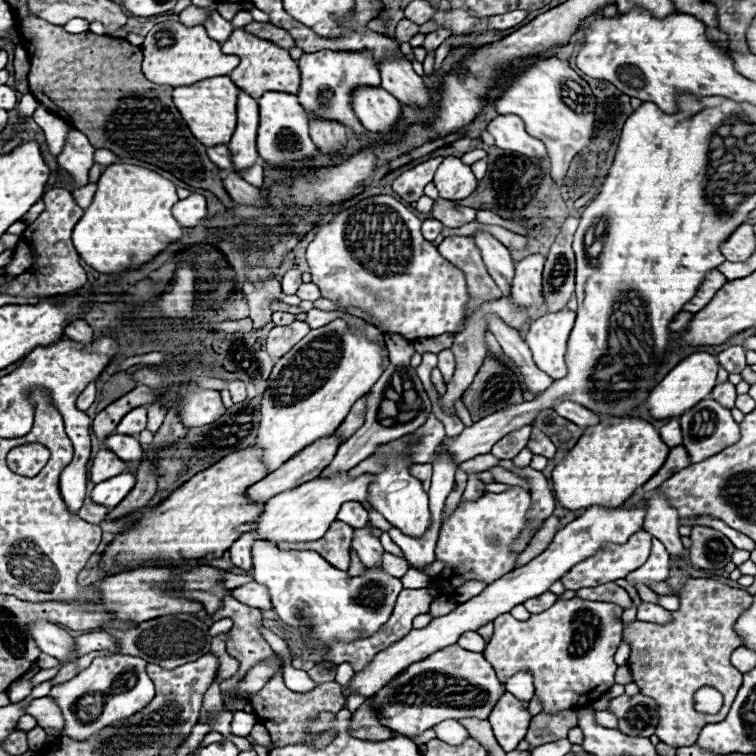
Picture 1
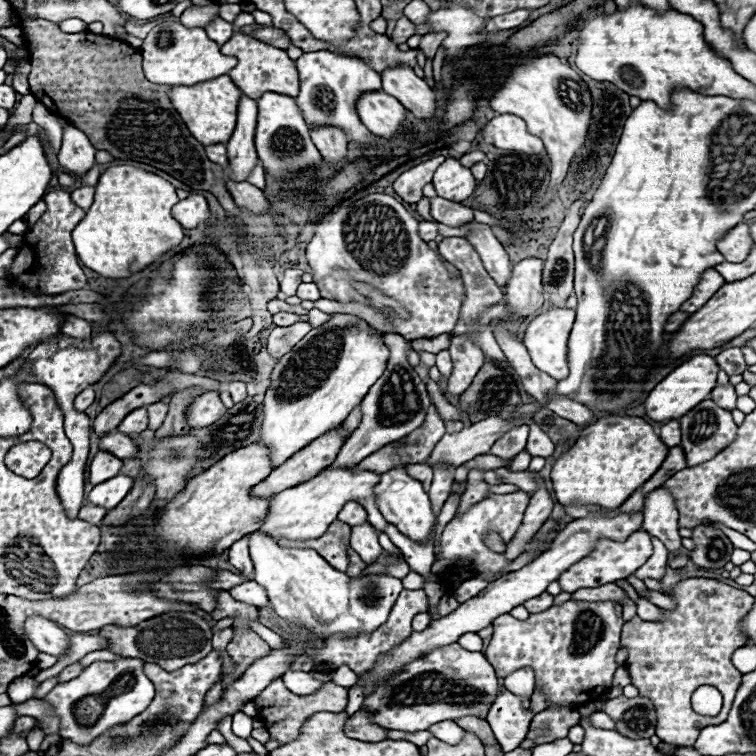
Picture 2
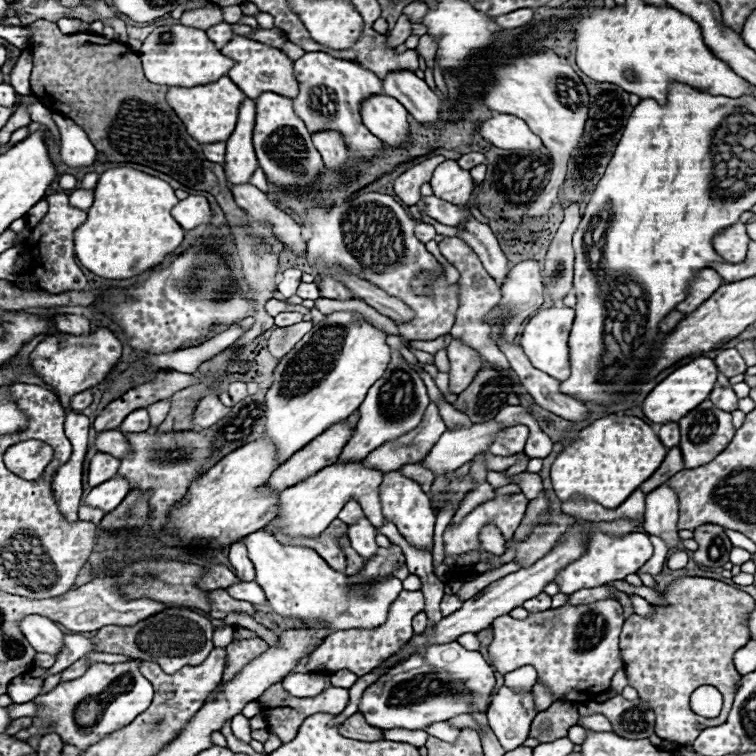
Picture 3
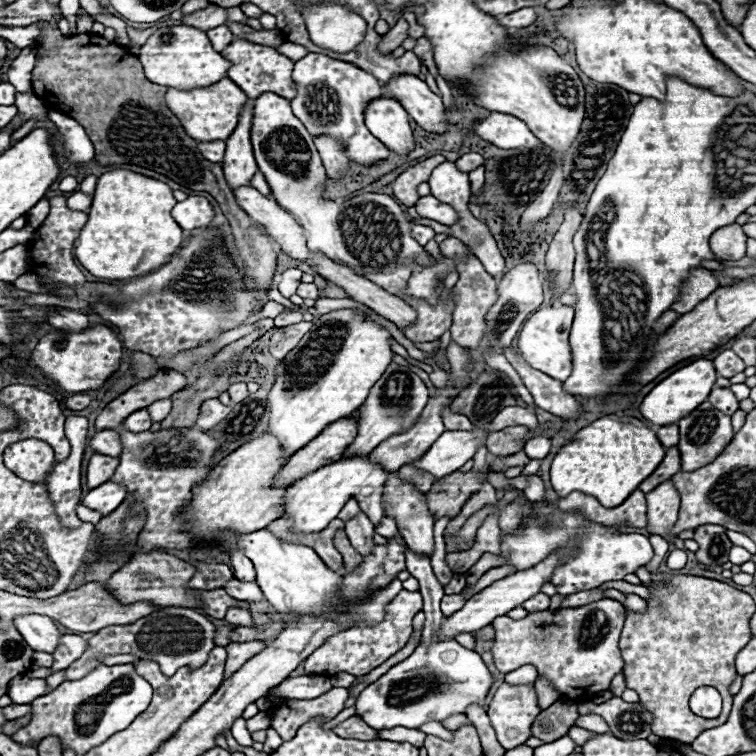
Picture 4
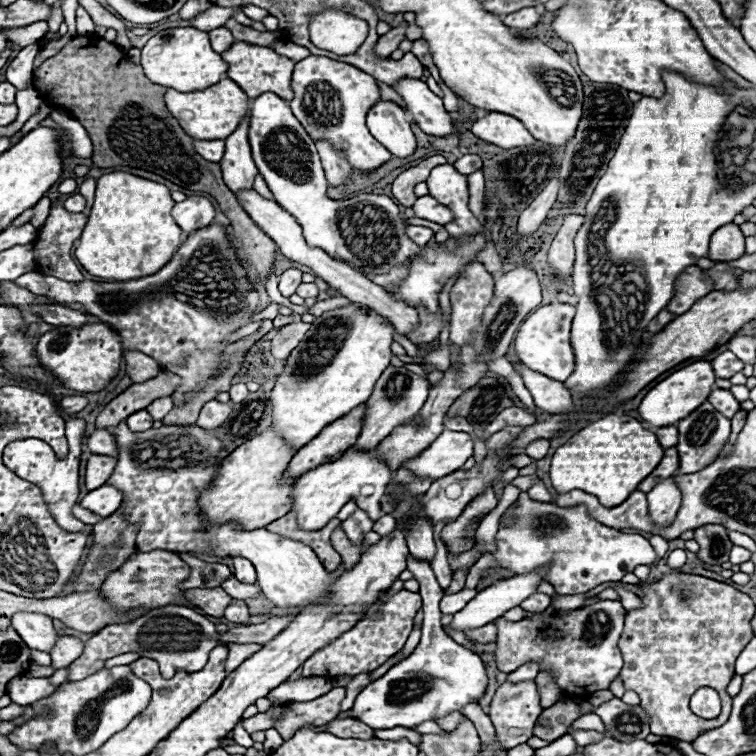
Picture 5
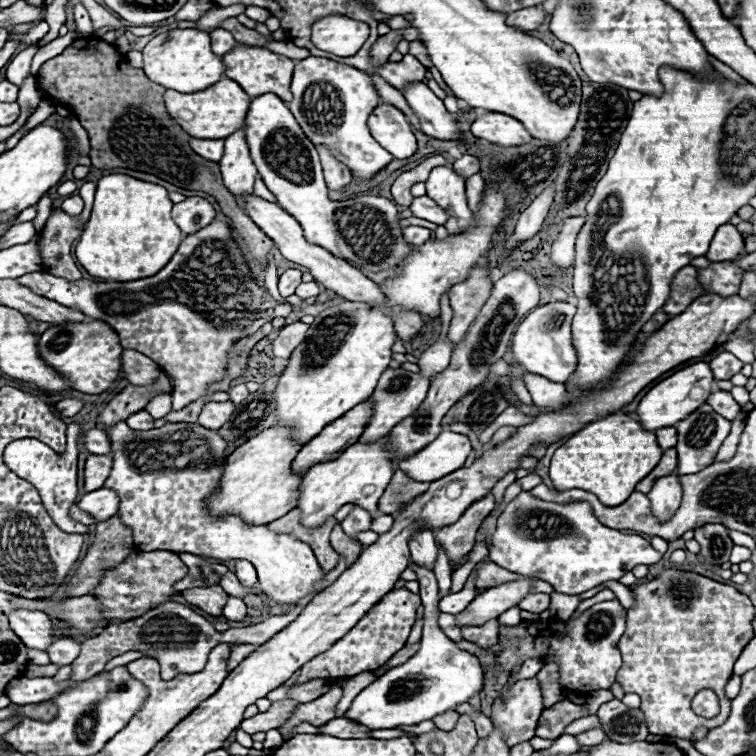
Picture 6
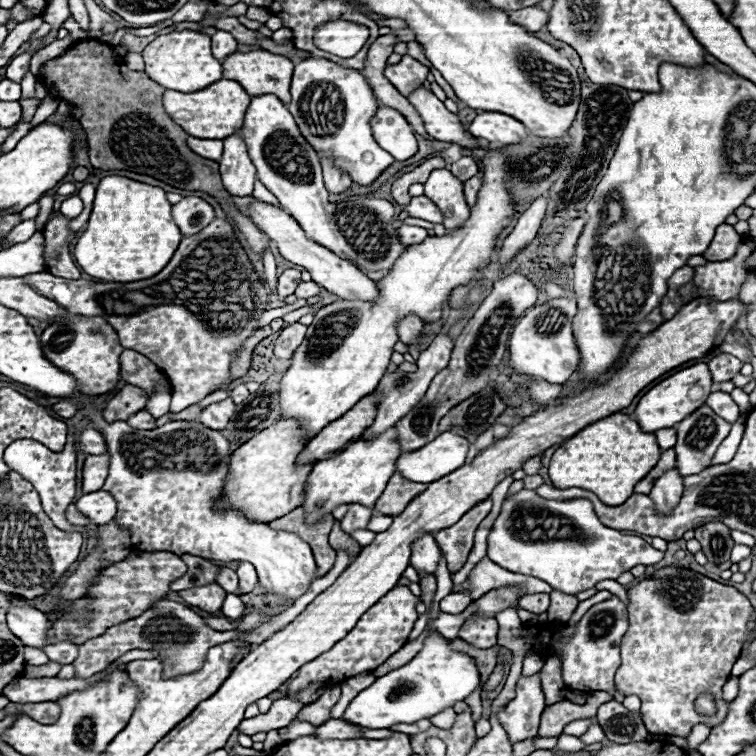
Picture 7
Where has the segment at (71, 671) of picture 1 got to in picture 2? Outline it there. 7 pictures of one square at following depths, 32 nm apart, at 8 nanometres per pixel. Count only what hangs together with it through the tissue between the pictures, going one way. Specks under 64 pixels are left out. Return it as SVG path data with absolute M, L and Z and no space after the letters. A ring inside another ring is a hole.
M74 662L74 664L70 664L70 666L66 666L60 674L58 674L58 682L68 682L68 680L72 680L72 678L78 678L80 674L82 674L82 666L80 666L80 662Z

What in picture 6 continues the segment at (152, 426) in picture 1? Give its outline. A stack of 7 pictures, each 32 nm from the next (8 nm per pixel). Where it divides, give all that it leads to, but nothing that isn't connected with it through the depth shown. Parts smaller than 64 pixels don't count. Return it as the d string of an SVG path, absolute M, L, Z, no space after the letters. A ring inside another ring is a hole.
M160 394L156 398L152 398L152 402L148 402L146 410L154 416L154 418L164 418L170 412L170 394Z

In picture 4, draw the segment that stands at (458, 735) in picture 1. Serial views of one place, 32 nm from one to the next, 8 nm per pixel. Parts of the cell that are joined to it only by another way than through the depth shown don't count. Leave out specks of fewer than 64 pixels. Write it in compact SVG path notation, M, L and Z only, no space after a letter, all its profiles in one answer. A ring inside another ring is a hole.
M426 722L426 724L424 724L424 726L420 726L418 730L422 730L424 734L440 736L440 738L444 738L444 740L446 740L446 738L448 738L448 740L452 738L452 730L446 730L440 722Z

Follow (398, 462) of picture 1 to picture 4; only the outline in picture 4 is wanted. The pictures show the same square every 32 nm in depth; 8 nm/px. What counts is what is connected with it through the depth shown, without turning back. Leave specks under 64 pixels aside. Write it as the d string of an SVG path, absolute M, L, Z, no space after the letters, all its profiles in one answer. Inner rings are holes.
M390 472L384 484L384 506L386 516L396 520L408 548L416 554L432 556L434 518L428 512L424 494L416 492L412 484L400 480L394 472Z

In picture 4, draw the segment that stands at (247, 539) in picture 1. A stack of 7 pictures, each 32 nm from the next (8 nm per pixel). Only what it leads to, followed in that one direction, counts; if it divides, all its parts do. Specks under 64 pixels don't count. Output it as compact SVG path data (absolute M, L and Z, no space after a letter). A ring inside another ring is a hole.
M232 552L230 560L232 560L232 566L234 566L234 576L238 580L244 580L244 582L254 582L256 580L254 566L252 566L252 562L248 562L248 558L242 552Z

